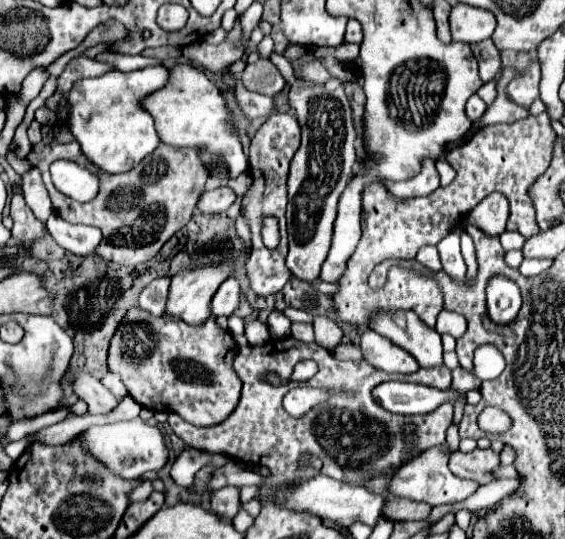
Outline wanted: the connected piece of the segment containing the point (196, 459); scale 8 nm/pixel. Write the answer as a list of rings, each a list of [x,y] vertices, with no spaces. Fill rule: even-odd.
[[[184,449],[184,451],[176,457],[170,475],[172,475],[172,479],[174,479],[178,485],[190,487],[192,481],[194,481],[196,471],[198,471],[200,467],[204,467],[206,463],[214,463],[216,467],[222,467],[222,465],[226,465],[226,461],[228,461],[228,457],[222,455],[222,453],[210,455],[210,453],[196,451],[196,449]]]

